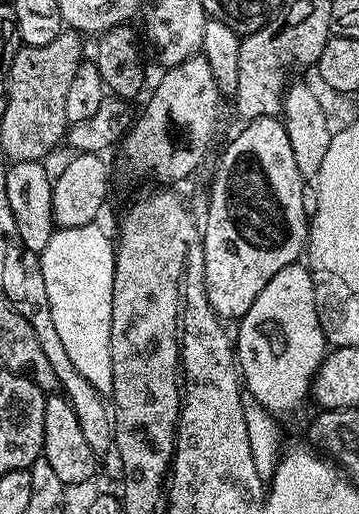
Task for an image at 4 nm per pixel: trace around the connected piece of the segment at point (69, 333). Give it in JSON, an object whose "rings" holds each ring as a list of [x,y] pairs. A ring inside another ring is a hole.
{"rings":[[[99,223],[70,228],[55,229],[48,244],[40,251],[38,259],[41,264],[41,276],[44,277],[44,288],[48,295],[49,308],[52,311],[52,322],[59,333],[64,347],[76,370],[103,396],[114,391],[111,354],[111,320],[112,320],[112,284],[115,282],[115,245],[108,238]]]}

